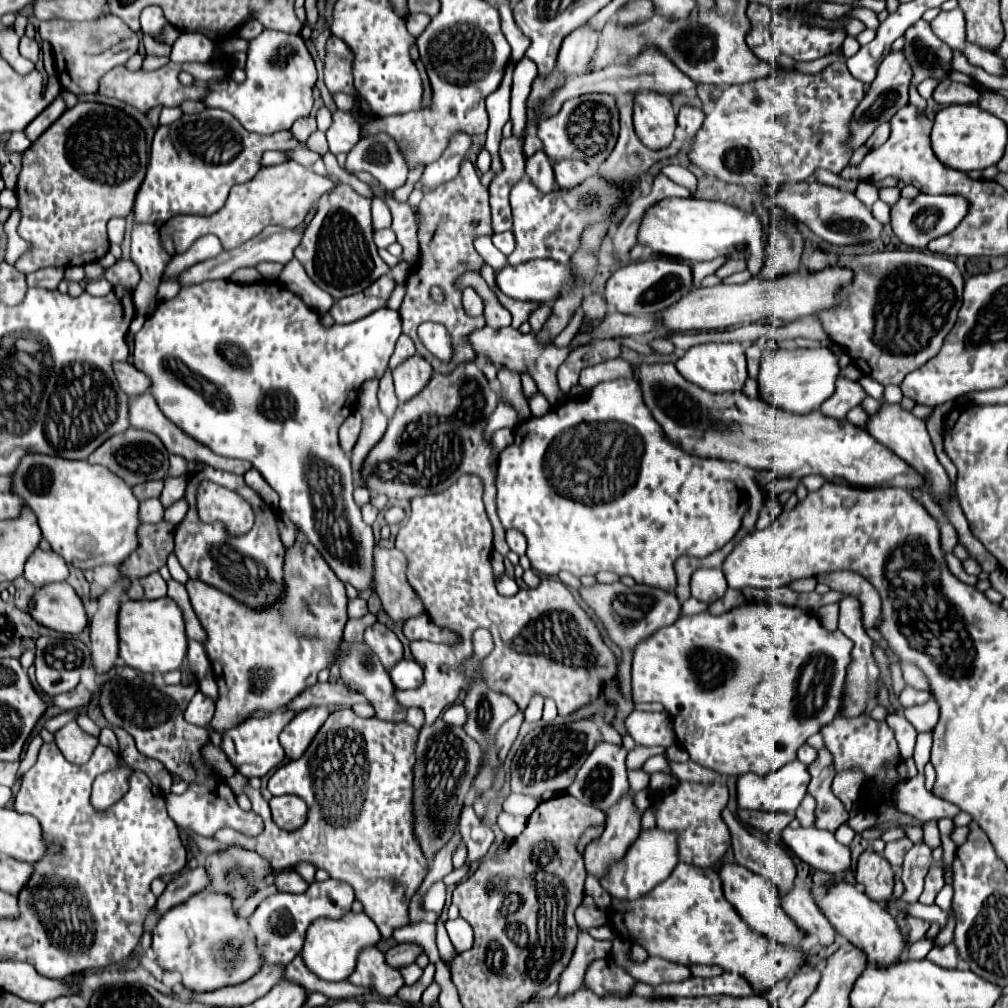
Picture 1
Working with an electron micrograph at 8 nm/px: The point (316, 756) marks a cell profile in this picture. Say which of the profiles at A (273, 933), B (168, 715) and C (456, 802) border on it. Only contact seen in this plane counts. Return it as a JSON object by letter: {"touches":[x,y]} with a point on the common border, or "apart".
{"A":{"touches":[347,883]},"B":{"touches":[256,835]},"C":{"touches":[412,801]}}

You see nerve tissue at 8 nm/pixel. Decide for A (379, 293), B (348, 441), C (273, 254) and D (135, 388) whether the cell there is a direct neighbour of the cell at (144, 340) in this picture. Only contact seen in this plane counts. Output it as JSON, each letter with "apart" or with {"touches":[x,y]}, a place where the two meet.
{"A":{"touches":[361,317]},"B":{"touches":[338,434]},"C":{"touches":[205,280]},"D":{"touches":[142,372]}}

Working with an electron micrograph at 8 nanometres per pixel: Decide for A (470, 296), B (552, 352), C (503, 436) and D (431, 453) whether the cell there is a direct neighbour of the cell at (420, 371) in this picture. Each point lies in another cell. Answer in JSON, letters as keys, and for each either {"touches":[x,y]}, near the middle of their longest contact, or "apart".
{"A":"apart","B":"apart","C":"apart","D":{"touches":[419,392]}}

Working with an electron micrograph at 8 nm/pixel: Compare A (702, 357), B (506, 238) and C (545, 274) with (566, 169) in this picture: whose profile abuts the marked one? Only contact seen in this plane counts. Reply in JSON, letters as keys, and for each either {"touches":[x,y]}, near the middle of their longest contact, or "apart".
{"A":"apart","B":"apart","C":"apart"}

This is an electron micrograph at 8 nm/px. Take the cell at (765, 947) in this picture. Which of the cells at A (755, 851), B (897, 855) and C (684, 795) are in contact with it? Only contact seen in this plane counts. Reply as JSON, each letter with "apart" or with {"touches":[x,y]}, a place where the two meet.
{"A":"apart","B":"apart","C":{"touches":[696,865]}}

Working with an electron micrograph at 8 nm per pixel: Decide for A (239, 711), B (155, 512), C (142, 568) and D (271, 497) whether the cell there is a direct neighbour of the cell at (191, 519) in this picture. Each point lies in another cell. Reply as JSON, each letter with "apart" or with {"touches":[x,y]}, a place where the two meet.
{"A":{"touches":[239,601]},"B":"apart","C":{"touches":[173,539]},"D":{"touches":[258,493]}}

